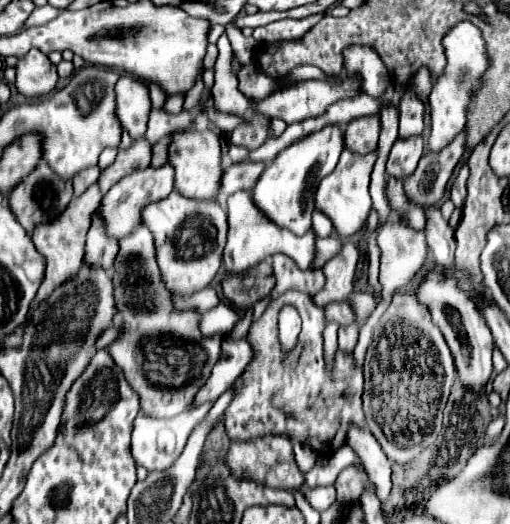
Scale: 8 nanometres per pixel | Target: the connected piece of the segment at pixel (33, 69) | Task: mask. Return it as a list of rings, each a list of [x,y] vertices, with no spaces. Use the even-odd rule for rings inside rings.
[[[38,49],[28,51],[16,65],[16,89],[26,97],[42,97],[56,89],[56,65]]]

